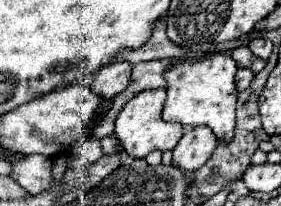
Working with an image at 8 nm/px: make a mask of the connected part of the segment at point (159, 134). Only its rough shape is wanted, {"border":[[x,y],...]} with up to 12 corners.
{"border":[[166,89],[132,97],[116,119],[130,157],[174,149],[184,127],[162,119]]}

